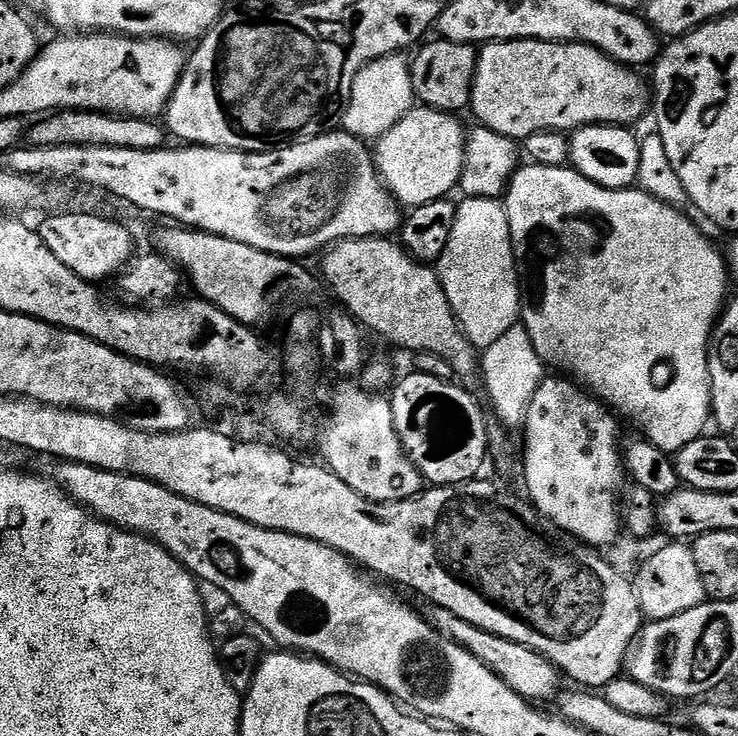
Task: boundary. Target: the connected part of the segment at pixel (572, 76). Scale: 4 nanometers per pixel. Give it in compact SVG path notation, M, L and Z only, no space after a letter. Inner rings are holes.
M507 40L497 44L486 44L479 49L476 58L476 76L472 80L472 97L470 99L470 112L477 116L479 123L485 128L494 130L506 138L523 142L527 136L535 132L563 132L571 133L577 128L586 128L590 124L614 124L617 126L635 125L635 120L640 120L650 108L650 92L644 84L635 76L631 67L617 64L597 48L590 47L589 44L555 44L545 40Z

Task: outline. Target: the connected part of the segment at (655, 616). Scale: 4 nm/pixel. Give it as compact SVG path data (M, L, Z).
M684 542L668 543L670 544L658 549L649 560L647 557L634 576L636 593L649 621L665 620L674 614L682 614L706 600L704 579L700 577L691 547Z

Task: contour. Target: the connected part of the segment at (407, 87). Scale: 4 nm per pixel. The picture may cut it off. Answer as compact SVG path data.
M403 55L383 56L367 64L354 78L352 92L342 117L343 131L365 142L375 142L388 133L414 107L412 69Z

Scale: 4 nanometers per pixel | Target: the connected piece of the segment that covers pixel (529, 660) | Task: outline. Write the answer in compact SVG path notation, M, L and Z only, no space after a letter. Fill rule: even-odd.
M433 607L430 613L430 619L436 628L441 629L452 640L457 640L464 648L470 650L472 654L485 665L496 676L504 680L512 687L518 695L527 698L529 701L538 702L539 699L552 692L556 688L557 669L551 660L547 660L540 652L536 652L533 648L527 648L525 644L519 644L513 640L507 640L501 636L496 636L493 632L482 630L478 626L474 626L470 622L466 622L462 618L458 618L450 610L445 608Z

